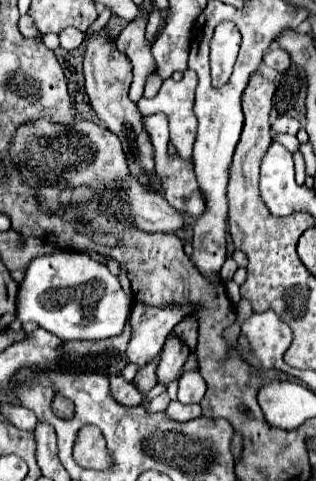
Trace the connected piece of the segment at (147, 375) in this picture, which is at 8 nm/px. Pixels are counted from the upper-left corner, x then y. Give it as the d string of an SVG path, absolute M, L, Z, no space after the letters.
M159 353L151 363L147 363L143 369L139 369L137 377L133 379L133 383L137 385L137 389L139 389L141 393L147 393L147 391L151 391L151 389L157 385L155 369L157 369L157 365L159 365L159 357L161 357L161 353Z

